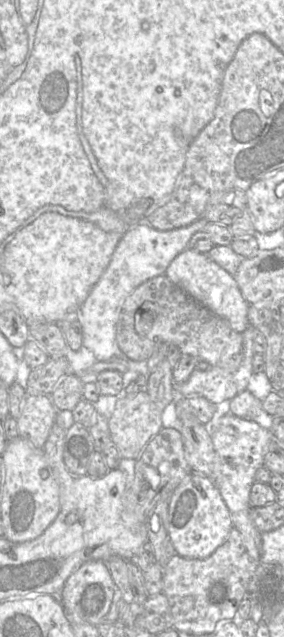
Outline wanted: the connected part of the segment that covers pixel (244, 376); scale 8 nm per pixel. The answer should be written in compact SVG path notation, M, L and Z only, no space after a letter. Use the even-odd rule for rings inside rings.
M249 326L243 336L243 359L235 372L225 371L220 367L211 367L208 371L195 369L189 379L174 384L177 396L204 397L215 406L223 406L241 392L247 390L253 374L254 337L259 333Z

